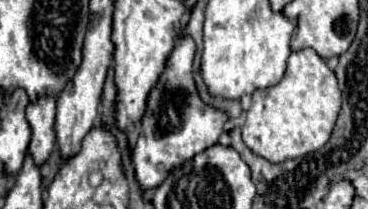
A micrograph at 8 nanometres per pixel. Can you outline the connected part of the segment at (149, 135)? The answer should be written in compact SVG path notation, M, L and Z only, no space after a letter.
M184 34L172 50L172 54L168 56L164 72L158 78L158 84L148 94L148 108L142 118L142 132L132 152L136 178L144 190L156 188L164 182L172 168L194 158L202 150L214 146L220 134L224 132L224 124L228 122L228 114L224 110L204 104L198 96L198 88L192 78L194 52L194 40Z

